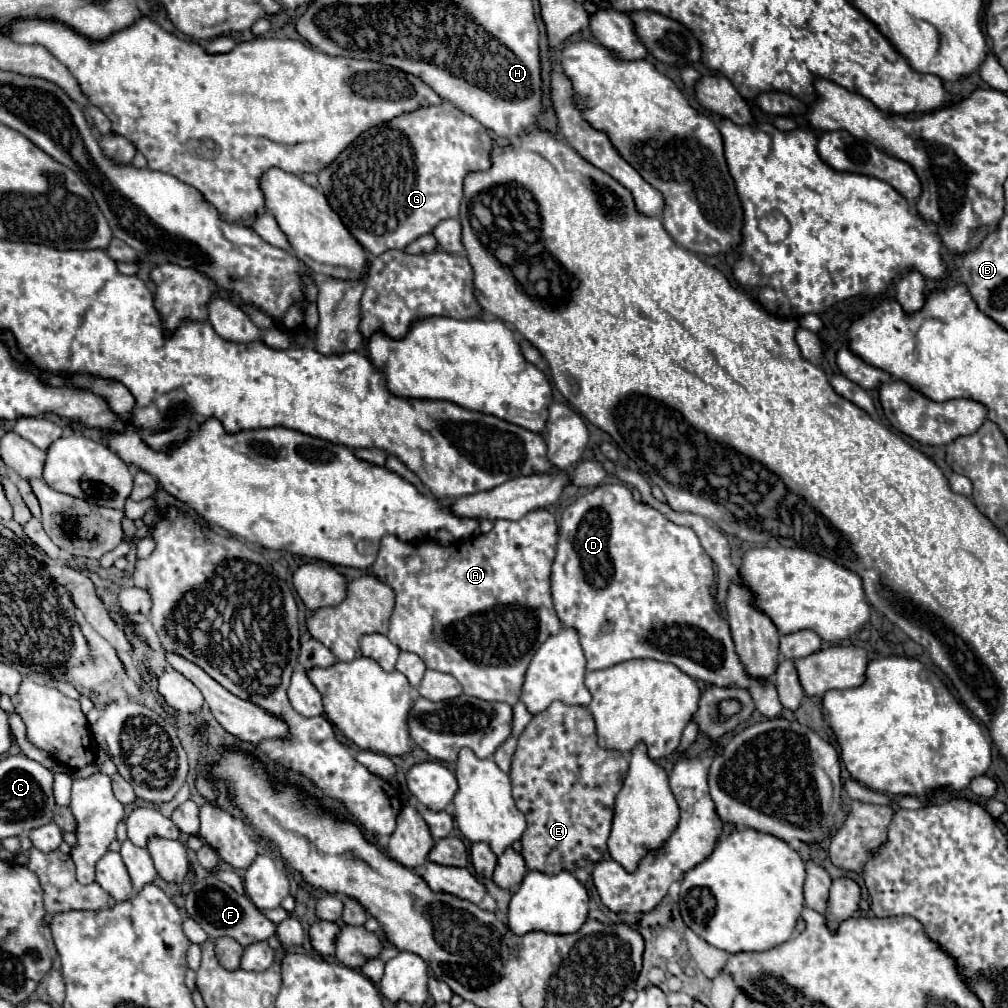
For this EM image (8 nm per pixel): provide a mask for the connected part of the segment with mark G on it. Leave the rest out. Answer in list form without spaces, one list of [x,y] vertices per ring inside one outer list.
[[[442,101],[440,105],[420,107],[370,127],[350,143],[332,165],[318,173],[318,181],[330,207],[340,215],[360,245],[372,255],[380,255],[388,249],[404,249],[420,235],[430,233],[442,219],[458,217],[462,181],[470,171],[490,167],[490,151],[492,139],[486,133],[486,127],[472,115],[456,109],[452,103]]]

